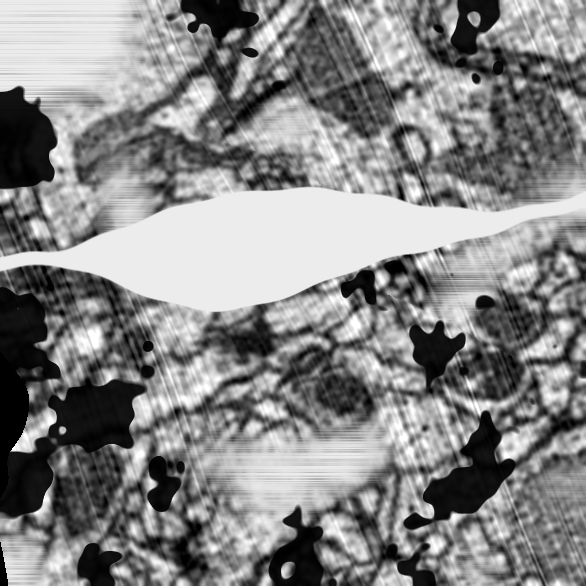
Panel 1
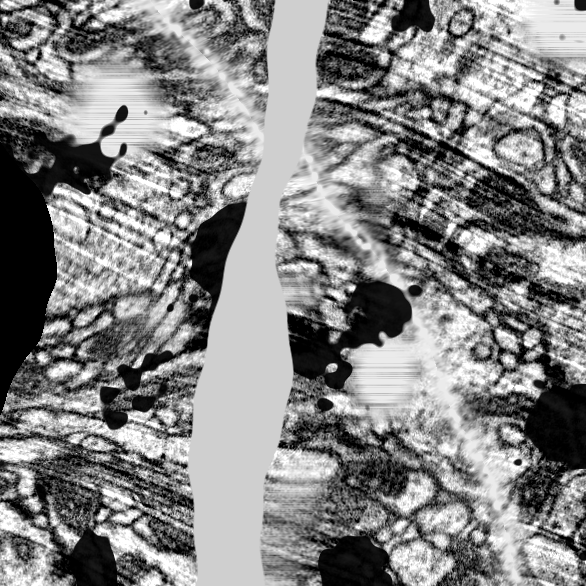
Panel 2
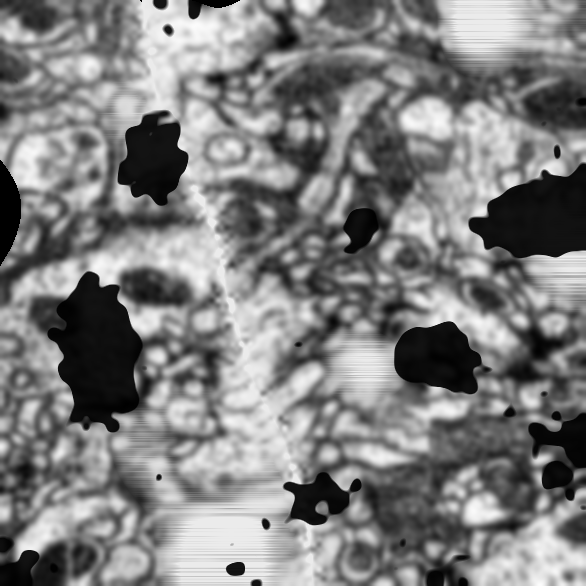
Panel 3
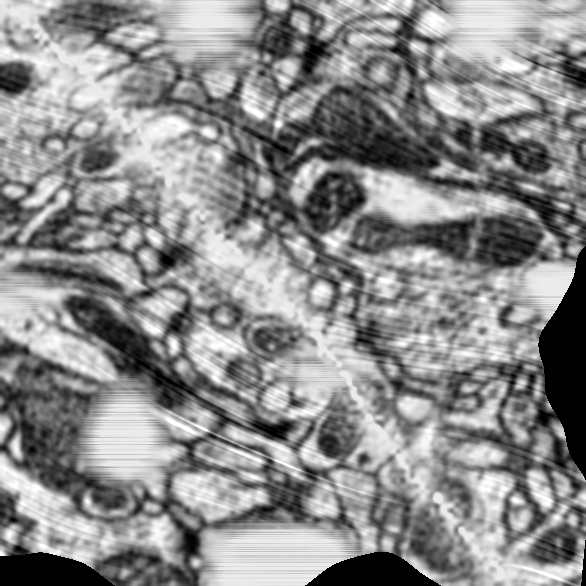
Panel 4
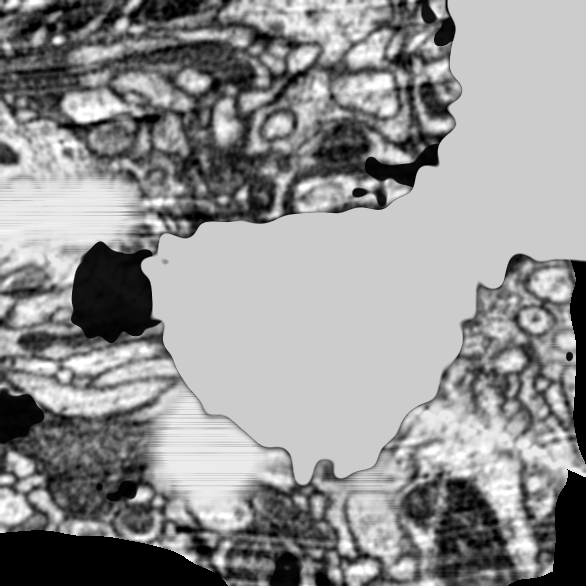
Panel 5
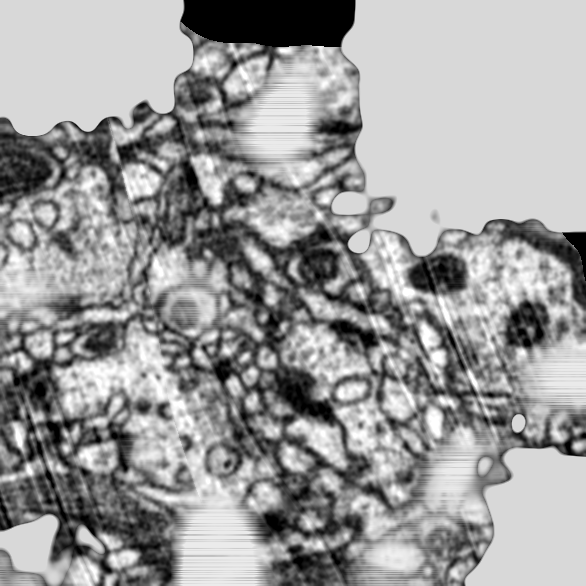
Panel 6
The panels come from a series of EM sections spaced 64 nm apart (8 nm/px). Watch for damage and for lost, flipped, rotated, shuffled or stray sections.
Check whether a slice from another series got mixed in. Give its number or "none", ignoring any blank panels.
1

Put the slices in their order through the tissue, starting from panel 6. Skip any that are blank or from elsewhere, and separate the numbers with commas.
6, 3, 5, 2, 4

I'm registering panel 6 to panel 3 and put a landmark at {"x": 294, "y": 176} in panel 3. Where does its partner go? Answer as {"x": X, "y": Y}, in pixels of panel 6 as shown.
{"x": 261, "y": 228}

